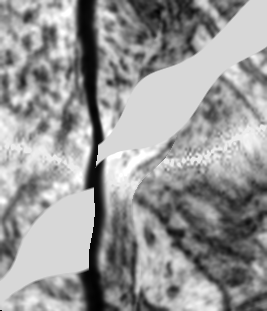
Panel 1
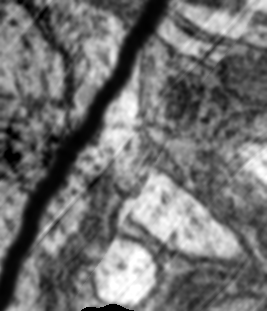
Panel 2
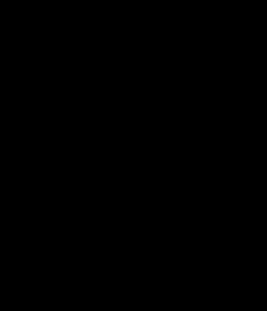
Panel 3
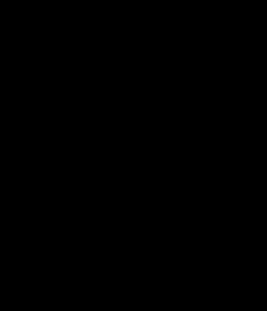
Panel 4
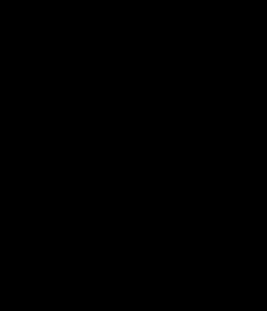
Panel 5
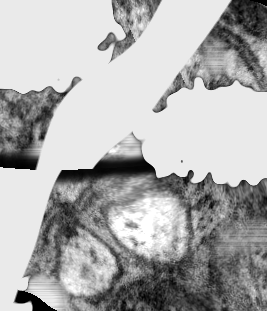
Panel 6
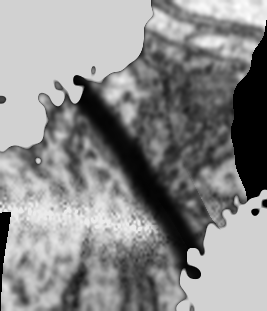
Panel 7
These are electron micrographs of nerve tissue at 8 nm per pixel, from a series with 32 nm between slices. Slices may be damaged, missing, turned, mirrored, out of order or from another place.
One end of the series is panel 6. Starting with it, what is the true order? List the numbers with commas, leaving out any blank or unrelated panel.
6, 7, 2, 1

